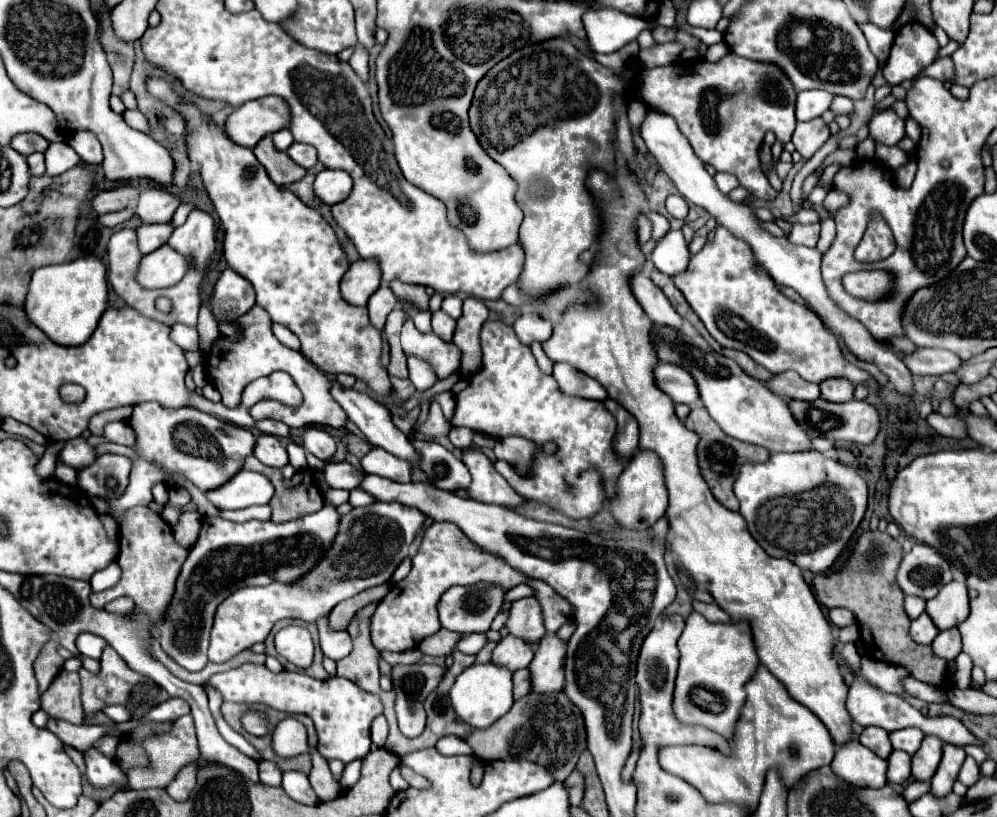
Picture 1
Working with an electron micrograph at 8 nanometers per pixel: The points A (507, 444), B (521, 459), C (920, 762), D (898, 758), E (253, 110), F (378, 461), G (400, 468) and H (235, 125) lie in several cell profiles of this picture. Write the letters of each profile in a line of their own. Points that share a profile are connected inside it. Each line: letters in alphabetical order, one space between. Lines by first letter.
A B
C
D
E H
F G

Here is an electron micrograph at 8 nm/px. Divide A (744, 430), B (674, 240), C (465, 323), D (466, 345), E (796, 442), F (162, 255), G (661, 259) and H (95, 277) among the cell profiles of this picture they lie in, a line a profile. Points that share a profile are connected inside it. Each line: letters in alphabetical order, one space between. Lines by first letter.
A E
B G
C D
F
H

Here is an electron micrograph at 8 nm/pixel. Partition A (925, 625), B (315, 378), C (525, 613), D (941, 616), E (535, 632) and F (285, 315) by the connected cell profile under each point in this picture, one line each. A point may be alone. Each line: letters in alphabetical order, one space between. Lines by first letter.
A
B
C E
D
F

